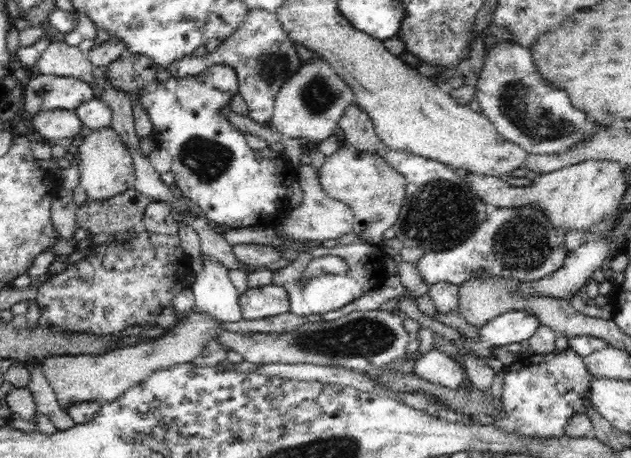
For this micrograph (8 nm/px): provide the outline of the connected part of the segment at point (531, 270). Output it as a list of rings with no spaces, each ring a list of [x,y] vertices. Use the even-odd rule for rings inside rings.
[[[536,206],[494,208],[492,215],[472,232],[472,235],[465,239],[456,248],[445,252],[426,252],[420,257],[414,266],[418,268],[424,282],[431,287],[434,283],[452,283],[453,285],[464,285],[472,280],[514,280],[532,282],[544,277],[551,277],[564,265],[564,258],[568,255],[564,245],[565,235],[556,225],[552,225],[546,218],[546,213],[538,210]]]

